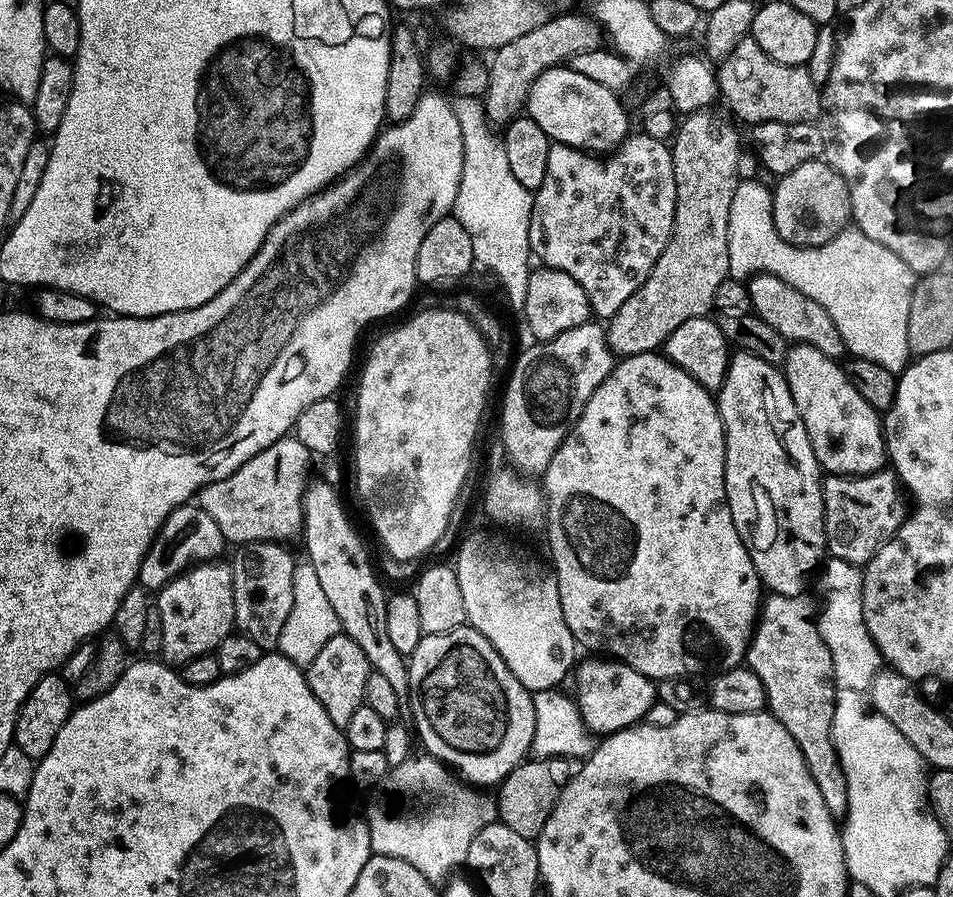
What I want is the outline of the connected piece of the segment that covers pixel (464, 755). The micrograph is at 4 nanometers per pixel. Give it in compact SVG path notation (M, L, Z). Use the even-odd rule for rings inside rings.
M465 626L463 628L455 628L446 634L425 634L421 636L418 646L407 657L408 661L408 694L406 704L412 707L412 720L415 735L418 737L420 744L427 755L432 756L435 760L441 760L443 764L447 764L455 775L459 776L465 784L475 786L480 790L491 789L493 786L499 786L503 780L514 771L517 766L524 763L526 757L532 750L532 739L535 734L535 712L534 702L532 701L533 693L528 691L526 686L522 686L522 682L518 682L518 678L514 678L514 674L510 674L510 666L506 666L506 662L502 662L502 654L498 654L498 650L494 650L494 646L484 635L476 628Z

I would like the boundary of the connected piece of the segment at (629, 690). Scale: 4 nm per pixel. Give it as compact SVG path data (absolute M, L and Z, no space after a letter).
M615 658L588 659L592 660L581 659L574 672L577 684L574 699L588 731L592 734L611 734L641 723L657 701L656 685L652 679Z

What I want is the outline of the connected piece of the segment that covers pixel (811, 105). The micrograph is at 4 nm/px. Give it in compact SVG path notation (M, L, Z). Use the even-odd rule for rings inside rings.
M752 35L743 36L730 54L715 69L719 99L748 126L762 122L811 124L822 116L822 88L810 78L807 67L774 62L754 42Z

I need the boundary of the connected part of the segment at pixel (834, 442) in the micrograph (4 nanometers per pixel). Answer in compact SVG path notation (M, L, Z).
M792 344L782 365L784 380L806 426L810 446L828 474L863 474L885 467L884 429L876 409L850 386L843 367L809 344Z

